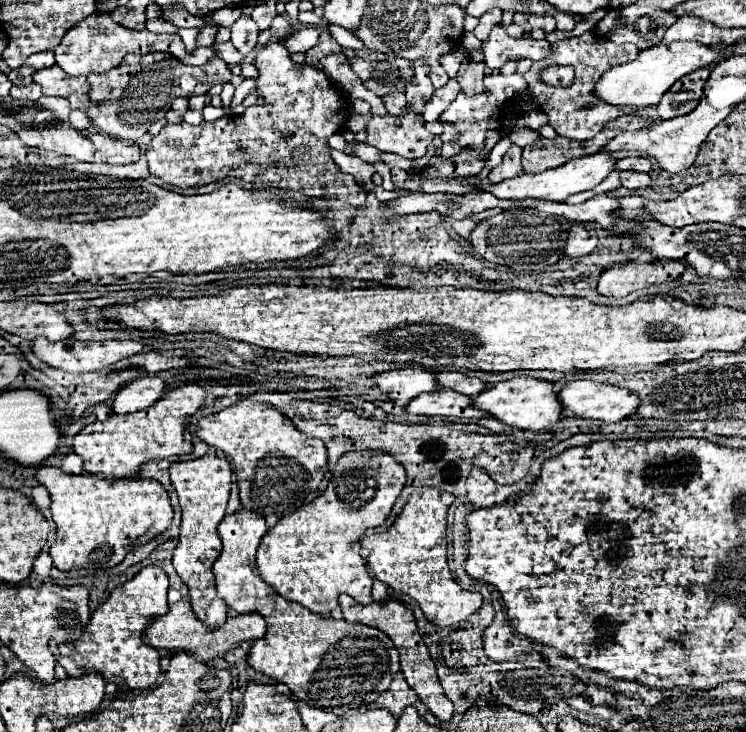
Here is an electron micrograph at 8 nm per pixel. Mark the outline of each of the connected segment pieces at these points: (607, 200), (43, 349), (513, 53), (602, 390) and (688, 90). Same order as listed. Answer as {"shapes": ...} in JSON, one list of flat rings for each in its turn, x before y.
{"shapes":[[[602,193,580,205,554,203,554,201,542,201,542,205,544,205,542,211,548,215,560,215,560,217,574,219,574,221,594,221,600,227,608,227,610,221,616,221,616,217,610,213,618,207,618,201,614,197,608,197,606,193]],[[38,337,32,341,34,355,44,361,50,367,68,371,68,373,84,373,84,371,100,371,102,367,108,367,124,357,136,355,144,349,140,341,76,341,76,339,64,339,64,341,48,341,46,337]],[[494,27,490,37,482,43,484,49,484,63,490,69,500,69,508,59,546,59,552,53,552,45,542,39,542,41,534,41,534,39,512,39,506,35,506,31,502,27]],[[570,381,558,393,564,417,586,417,616,423,630,417,638,407,638,395,628,389,594,383,594,381]],[[710,67,694,71,694,75,686,75,686,79,678,79,666,95,662,95,662,101,658,103,658,113,662,119,672,119,678,115,690,113,702,97,702,87,710,75]]]}

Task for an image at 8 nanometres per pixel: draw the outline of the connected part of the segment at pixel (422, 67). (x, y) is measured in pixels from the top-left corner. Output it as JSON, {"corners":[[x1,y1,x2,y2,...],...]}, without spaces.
{"corners":[[414,61,412,63,414,67,414,79,406,85,406,99,408,99,408,105,412,111,418,111,418,115,424,111,424,105,430,101,434,93,434,87,428,79,428,67,426,63,422,61]]}

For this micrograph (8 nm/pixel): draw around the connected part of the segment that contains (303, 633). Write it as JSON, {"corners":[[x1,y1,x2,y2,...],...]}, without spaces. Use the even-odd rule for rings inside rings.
{"corners":[[240,509,236,515,226,515,218,525,224,547,212,567,218,597,236,613,258,613,268,623,266,635,252,643,248,665,288,685,292,695,310,707,328,707,340,697,346,713,354,713,374,703,400,671,394,643,376,627,314,615,302,605,286,601,266,585,256,571,256,549,266,531,264,517,256,513]]}

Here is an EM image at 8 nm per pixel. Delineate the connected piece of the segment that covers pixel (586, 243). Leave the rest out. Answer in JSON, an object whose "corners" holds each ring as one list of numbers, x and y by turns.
{"corners":[[574,225,570,229,570,239,566,241,564,255,582,257,582,255,592,253,596,249,596,245,598,245,598,239,596,239,596,235,592,235,592,229,588,229,584,225]]}

